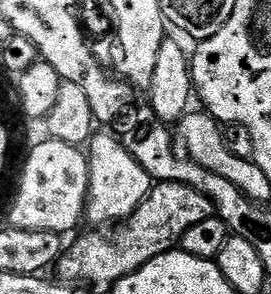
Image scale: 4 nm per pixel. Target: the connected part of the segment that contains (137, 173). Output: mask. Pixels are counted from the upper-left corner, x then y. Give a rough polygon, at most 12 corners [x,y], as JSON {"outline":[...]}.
{"outline":[[114,132],[87,145],[84,219],[116,226],[155,181]]}

